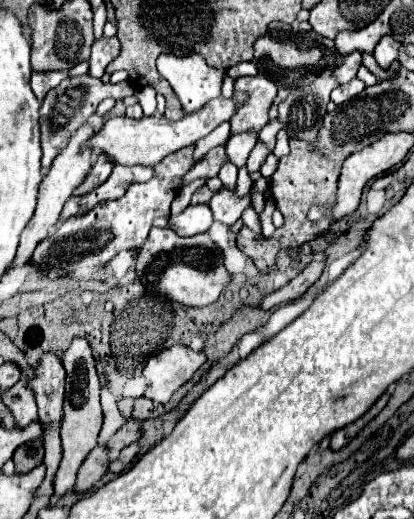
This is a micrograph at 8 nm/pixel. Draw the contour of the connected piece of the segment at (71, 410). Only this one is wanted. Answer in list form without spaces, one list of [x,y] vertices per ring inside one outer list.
[[[75,337],[75,341],[69,345],[69,349],[65,349],[65,353],[61,355],[61,361],[67,371],[67,389],[65,389],[65,405],[63,405],[63,425],[61,425],[61,433],[59,433],[61,447],[63,447],[63,459],[61,459],[59,471],[55,473],[55,479],[53,479],[53,489],[55,489],[57,497],[61,497],[73,489],[77,471],[79,471],[81,463],[85,461],[85,457],[91,453],[91,449],[95,449],[97,435],[99,435],[101,423],[103,423],[103,413],[101,413],[101,405],[99,405],[101,381],[99,381],[99,375],[95,369],[95,359],[91,355],[89,343],[83,337]]]

